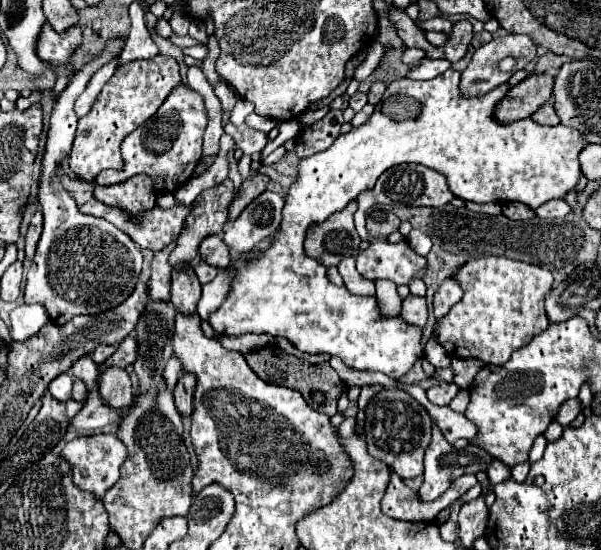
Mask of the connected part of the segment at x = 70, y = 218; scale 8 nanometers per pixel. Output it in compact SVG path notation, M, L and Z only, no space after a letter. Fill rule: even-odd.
M109 38L103 46L103 50L99 54L95 54L89 62L85 62L67 82L65 90L61 94L57 94L55 104L53 104L53 112L51 112L51 120L49 120L49 132L47 132L47 142L45 142L45 154L41 158L41 178L39 178L39 204L41 204L41 212L43 212L43 234L41 240L37 244L37 252L33 258L33 264L27 272L27 284L25 284L25 302L27 304L43 304L47 308L47 314L51 318L51 322L55 324L67 324L73 316L79 314L99 314L105 310L111 310L119 304L125 302L125 298L133 292L139 274L141 274L141 252L137 248L137 244L119 228L115 228L111 222L103 220L103 218L95 218L89 214L83 214L79 210L79 206L75 204L75 200L71 198L71 194L63 188L57 168L61 164L63 158L69 156L71 152L71 144L75 138L75 130L77 130L77 116L75 116L75 100L79 98L79 94L83 94L83 90L87 88L91 76L103 68L107 62L111 62L113 58L117 58L121 54L125 46L125 38Z

